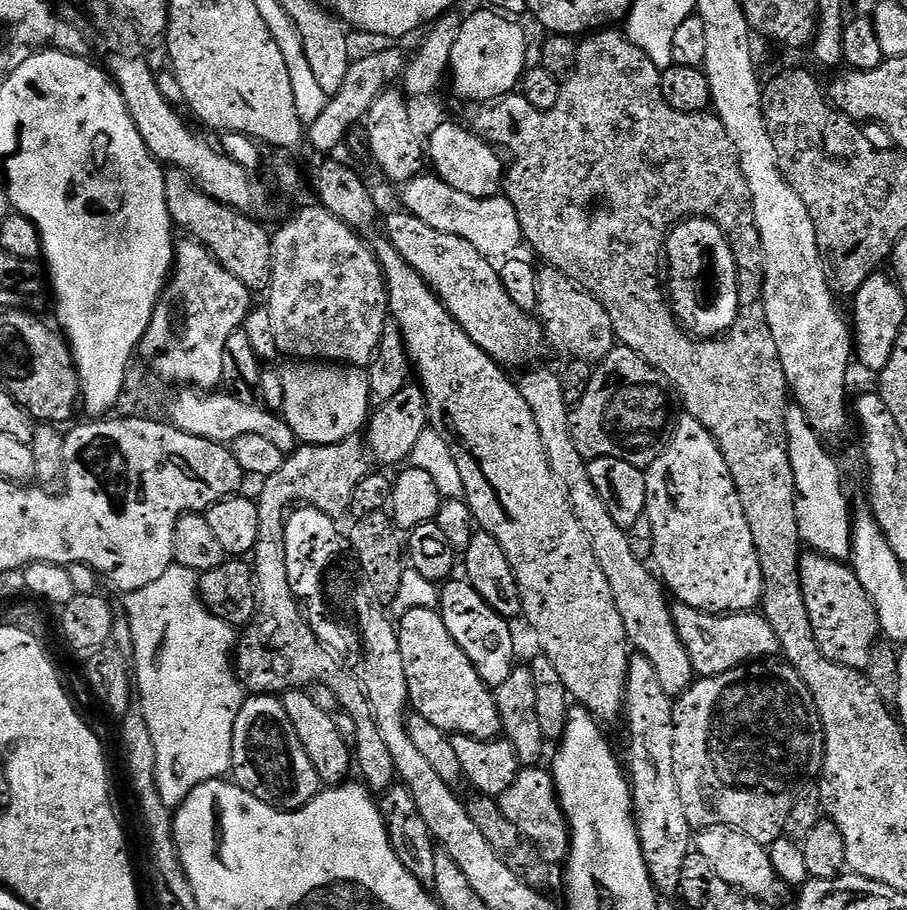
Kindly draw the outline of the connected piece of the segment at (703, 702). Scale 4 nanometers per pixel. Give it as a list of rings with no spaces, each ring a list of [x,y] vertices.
[[[780,658],[753,660],[734,670],[726,670],[726,674],[697,679],[682,695],[675,697],[672,709],[674,710],[674,774],[678,778],[678,794],[682,798],[682,806],[686,810],[686,818],[692,829],[699,830],[710,826],[739,828],[740,831],[747,832],[750,838],[754,838],[754,842],[765,846],[771,846],[775,840],[781,839],[788,827],[788,815],[791,813],[798,791],[809,778],[819,777],[820,767],[824,765],[822,718],[818,714],[814,694],[810,694],[798,670],[794,670],[791,664]]]

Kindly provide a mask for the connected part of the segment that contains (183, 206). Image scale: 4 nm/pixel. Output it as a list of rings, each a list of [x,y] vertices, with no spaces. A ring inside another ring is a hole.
[[[179,170],[169,171],[164,181],[173,225],[177,229],[185,228],[188,231],[185,233],[191,239],[205,244],[212,257],[249,290],[267,289],[272,282],[272,236],[256,221],[259,219],[241,214],[235,208],[229,208],[227,204],[221,204],[212,196],[207,196],[199,187],[193,186],[189,177]]]

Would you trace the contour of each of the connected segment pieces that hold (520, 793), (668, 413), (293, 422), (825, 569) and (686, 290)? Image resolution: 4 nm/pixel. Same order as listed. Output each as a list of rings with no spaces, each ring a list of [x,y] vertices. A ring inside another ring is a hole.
[[[521,767],[514,786],[510,786],[510,790],[506,790],[498,797],[498,803],[502,814],[506,814],[506,818],[510,818],[510,822],[514,822],[514,826],[518,826],[518,830],[522,830],[524,835],[535,843],[544,861],[549,865],[563,865],[567,861],[570,847],[568,820],[564,817],[556,793],[556,780],[547,767]]]
[[[617,346],[610,350],[610,354],[606,354],[606,358],[599,361],[595,365],[592,377],[590,378],[590,386],[586,389],[586,394],[582,394],[582,402],[578,402],[570,412],[570,426],[572,427],[572,437],[578,446],[578,454],[582,454],[584,459],[591,462],[609,456],[610,458],[622,458],[626,462],[630,462],[634,466],[647,469],[648,465],[653,464],[662,453],[668,448],[668,443],[672,441],[672,433],[674,431],[674,415],[672,416],[672,400],[674,404],[674,389],[672,383],[656,369],[650,362],[646,362],[634,350],[623,346]]]
[[[292,362],[288,369],[283,369],[285,382],[285,404],[282,415],[287,420],[288,425],[294,430],[297,441],[304,444],[333,444],[339,440],[345,440],[347,436],[357,435],[365,427],[366,421],[370,416],[370,401],[368,398],[368,374],[360,366],[329,366],[324,362]]]
[[[804,550],[800,553],[800,581],[806,610],[810,614],[810,626],[814,630],[814,638],[818,642],[818,650],[822,650],[822,654],[826,654],[826,658],[830,658],[830,662],[838,662],[847,668],[867,670],[874,659],[874,649],[877,647],[876,636],[881,635],[880,619],[874,602],[866,594],[862,582],[858,582],[856,571],[843,560],[831,560],[821,552]]]
[[[681,220],[668,234],[666,276],[672,279],[670,303],[676,319],[697,338],[722,336],[740,313],[742,280],[728,235],[712,220]]]

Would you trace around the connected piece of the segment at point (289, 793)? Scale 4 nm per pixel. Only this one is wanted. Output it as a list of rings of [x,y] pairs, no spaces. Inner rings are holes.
[[[272,694],[249,695],[242,710],[238,710],[232,739],[231,775],[235,783],[246,789],[251,796],[272,808],[279,808],[281,812],[297,812],[299,808],[305,808],[322,791],[318,770],[314,770],[314,762],[310,762],[310,754],[306,754],[306,746],[302,746],[298,730],[294,730],[294,722],[290,722],[290,714],[286,714],[283,699]]]

